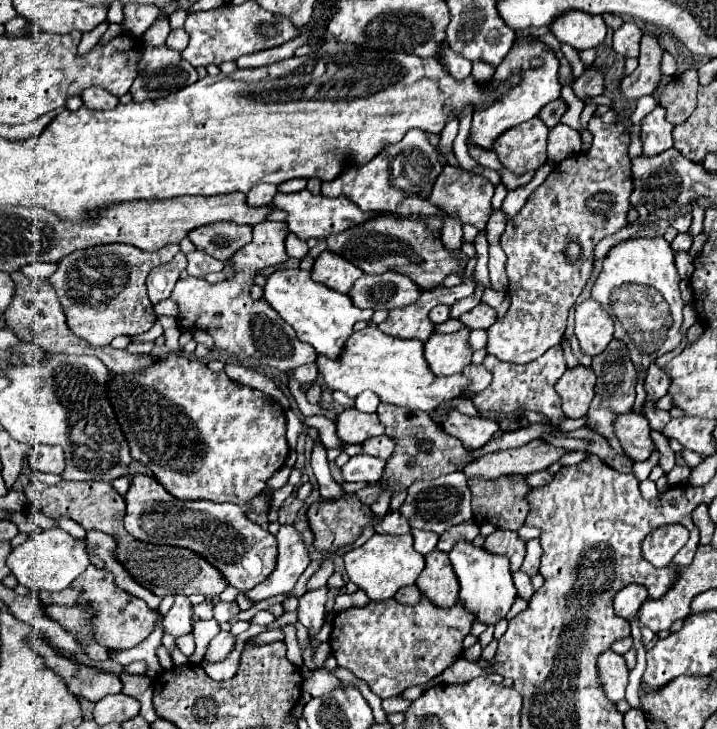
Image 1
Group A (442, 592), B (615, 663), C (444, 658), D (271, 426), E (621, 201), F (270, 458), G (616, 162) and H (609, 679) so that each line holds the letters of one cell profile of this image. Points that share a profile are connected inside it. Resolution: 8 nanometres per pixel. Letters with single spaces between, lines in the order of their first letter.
A
B H
C
D F
E G

